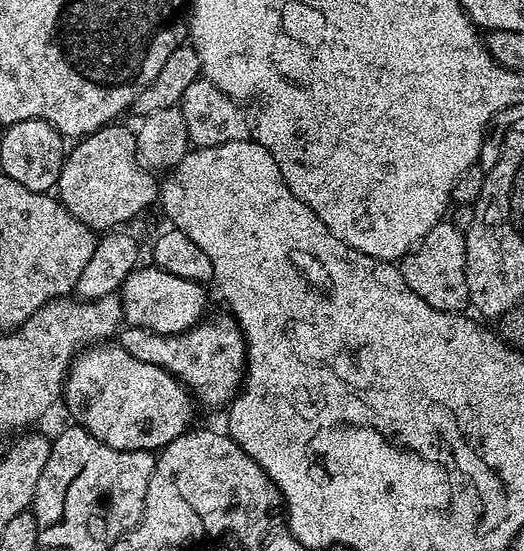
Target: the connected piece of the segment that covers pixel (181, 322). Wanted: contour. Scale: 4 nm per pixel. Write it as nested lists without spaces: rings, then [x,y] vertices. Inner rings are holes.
[[[154,264],[145,266],[132,270],[123,280],[121,295],[123,294],[123,314],[127,317],[126,325],[140,326],[142,330],[152,330],[158,334],[180,334],[190,326],[196,326],[204,317],[203,309],[207,306],[207,294],[203,291],[206,289],[200,283],[169,276],[169,272],[159,269]]]

